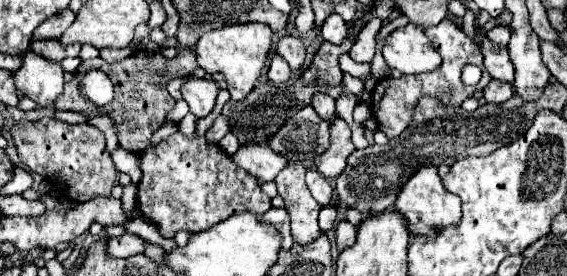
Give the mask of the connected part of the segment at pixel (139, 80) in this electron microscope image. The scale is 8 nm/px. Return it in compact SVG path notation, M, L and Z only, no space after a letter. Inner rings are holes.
M180 49L178 55L174 59L166 59L162 53L132 53L130 57L126 57L124 61L118 63L104 63L100 57L90 59L90 61L82 61L74 73L74 79L66 83L66 103L70 111L78 111L78 113L86 113L86 115L112 115L114 123L116 123L116 131L118 131L118 143L134 153L142 153L148 147L148 141L152 137L152 133L156 129L160 129L164 125L166 113L174 107L174 99L168 95L166 91L166 83L170 79L176 77L188 77L192 75L192 71L198 67L196 63L196 53L190 49ZM88 69L102 69L110 79L114 79L114 101L102 109L96 109L92 103L84 101L78 93L78 85L80 79L84 77L84 73ZM130 117L130 119L128 119ZM126 121L130 121L130 125L134 127L134 133L126 133Z

